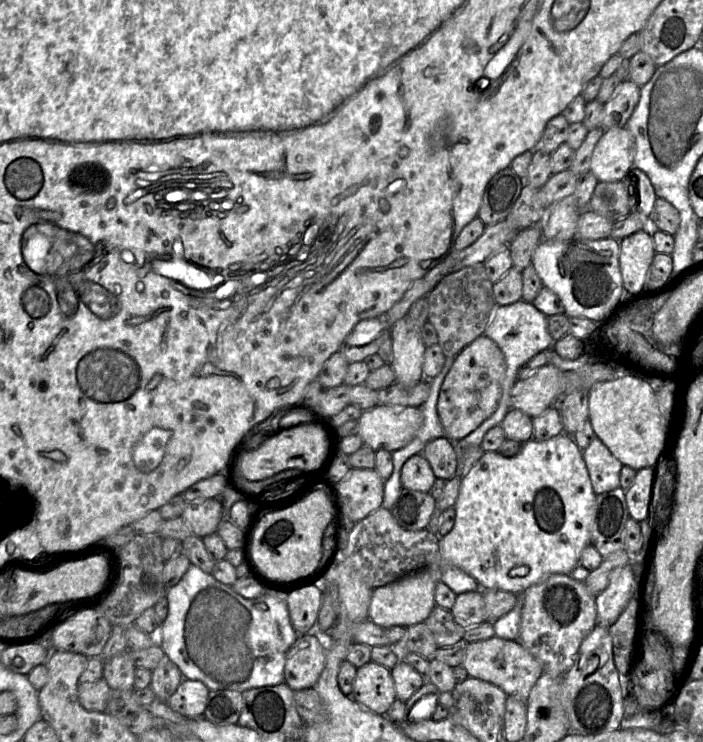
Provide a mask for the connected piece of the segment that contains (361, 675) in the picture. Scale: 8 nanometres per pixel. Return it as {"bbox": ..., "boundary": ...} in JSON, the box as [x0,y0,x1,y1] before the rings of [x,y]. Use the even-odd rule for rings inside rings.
{"bbox":[350,661,397,715],"boundary":[[[369,661],[356,670],[350,697],[372,713],[385,715],[397,699],[391,669]]]}

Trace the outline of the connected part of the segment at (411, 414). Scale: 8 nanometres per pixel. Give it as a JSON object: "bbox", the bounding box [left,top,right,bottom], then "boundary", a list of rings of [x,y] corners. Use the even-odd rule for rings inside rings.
{"bbox":[358,405,421,452],"boundary":[[[377,405],[361,413],[358,435],[375,452],[394,452],[413,440],[421,424],[420,408]]]}

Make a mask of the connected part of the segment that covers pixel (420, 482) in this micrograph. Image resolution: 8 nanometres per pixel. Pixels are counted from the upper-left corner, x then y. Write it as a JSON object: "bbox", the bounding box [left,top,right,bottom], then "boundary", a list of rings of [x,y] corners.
{"bbox":[400,453,435,492],"boundary":[[[422,453],[406,460],[400,471],[401,485],[409,490],[429,492],[435,480],[433,470]]]}

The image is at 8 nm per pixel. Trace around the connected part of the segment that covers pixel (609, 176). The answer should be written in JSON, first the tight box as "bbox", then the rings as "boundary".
{"bbox":[590,127,634,182],"boundary":[[[626,127],[605,129],[596,144],[590,171],[600,182],[625,180],[634,164],[634,141]]]}

